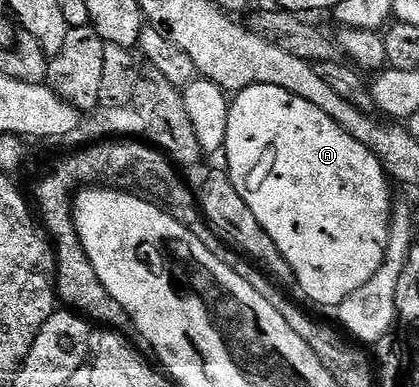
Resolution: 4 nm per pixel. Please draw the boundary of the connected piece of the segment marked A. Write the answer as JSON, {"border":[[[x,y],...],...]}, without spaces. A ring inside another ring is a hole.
{"border":[[[279,86],[247,87],[232,98],[224,153],[223,165],[231,183],[235,183],[235,191],[243,195],[263,231],[275,239],[275,247],[287,259],[296,284],[301,284],[302,291],[315,304],[341,305],[379,271],[389,238],[391,178],[367,147],[347,135],[314,103]]]}

